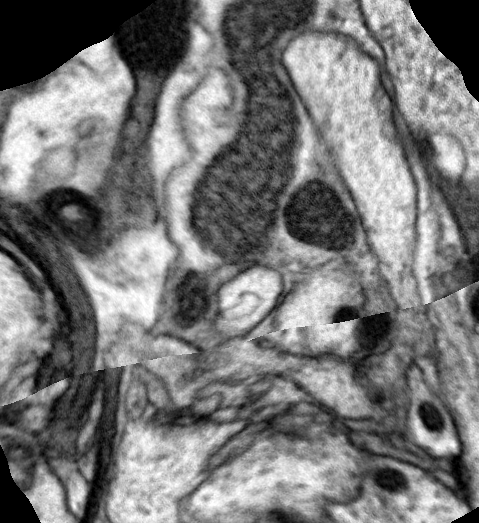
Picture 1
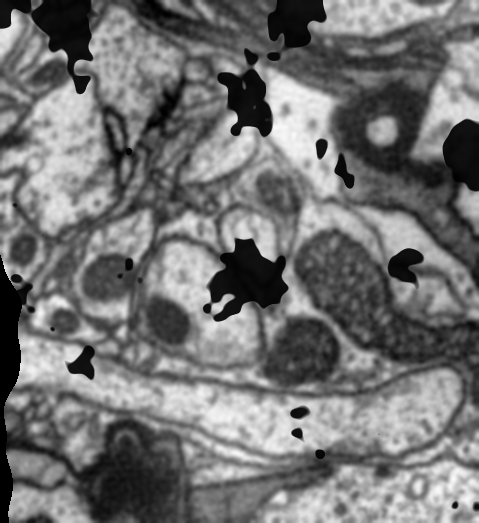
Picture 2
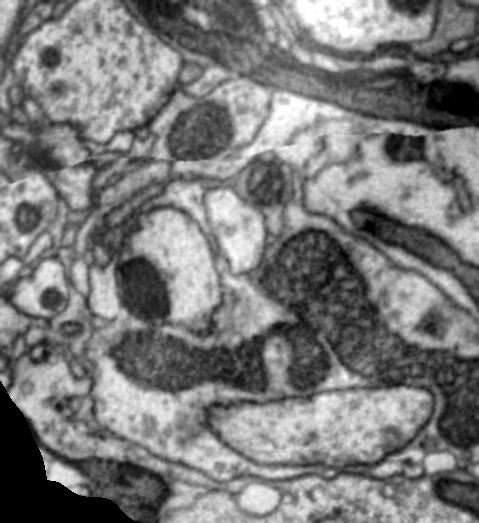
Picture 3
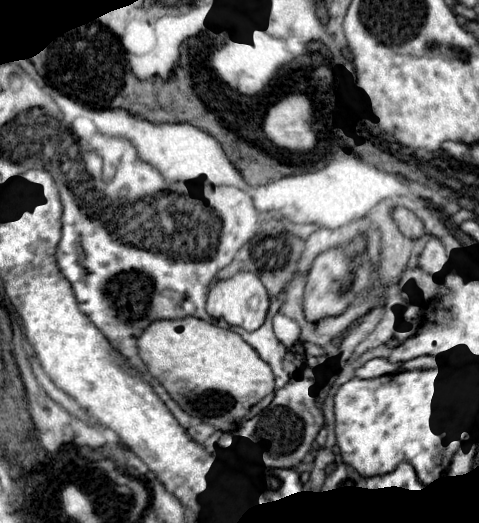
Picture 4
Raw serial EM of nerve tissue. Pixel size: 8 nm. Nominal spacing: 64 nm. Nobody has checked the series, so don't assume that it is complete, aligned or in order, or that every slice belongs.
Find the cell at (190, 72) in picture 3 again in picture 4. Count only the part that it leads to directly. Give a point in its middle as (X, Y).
(410, 226)

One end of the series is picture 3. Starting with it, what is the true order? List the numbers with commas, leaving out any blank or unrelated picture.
3, 1, 2, 4

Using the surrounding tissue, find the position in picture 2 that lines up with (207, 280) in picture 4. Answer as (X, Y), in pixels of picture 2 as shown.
(287, 274)

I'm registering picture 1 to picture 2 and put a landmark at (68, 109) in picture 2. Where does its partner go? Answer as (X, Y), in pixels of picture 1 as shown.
(222, 501)

